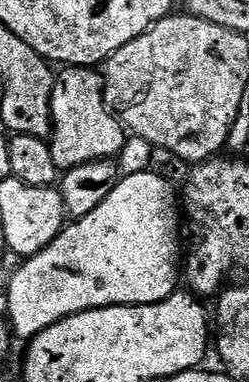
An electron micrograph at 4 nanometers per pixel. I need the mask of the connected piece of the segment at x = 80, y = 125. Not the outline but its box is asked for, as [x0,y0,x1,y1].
[48,66,128,173]

